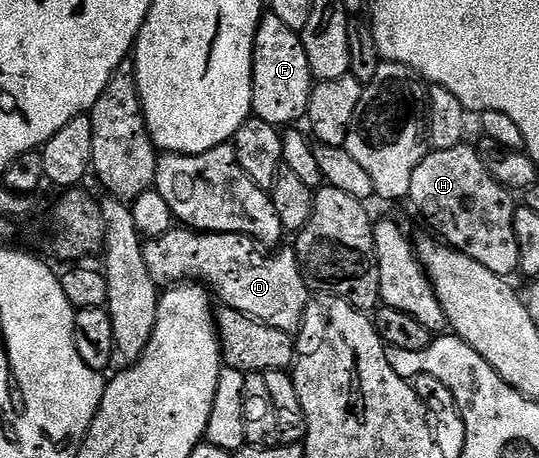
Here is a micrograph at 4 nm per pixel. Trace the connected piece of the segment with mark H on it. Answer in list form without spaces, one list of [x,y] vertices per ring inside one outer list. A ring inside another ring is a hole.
[[[462,143],[450,149],[433,149],[432,151],[426,152],[425,157],[419,163],[419,167],[415,167],[415,175],[411,175],[411,191],[409,192],[408,200],[410,202],[413,201],[414,207],[425,216],[426,223],[438,233],[436,236],[444,244],[448,245],[450,249],[457,249],[463,255],[475,259],[475,263],[483,263],[483,267],[487,267],[487,271],[495,271],[495,275],[509,279],[512,278],[511,275],[513,272],[516,274],[520,270],[519,239],[516,238],[515,231],[515,213],[519,205],[517,201],[513,202],[513,197],[514,194],[502,187],[493,178],[491,171],[487,171],[487,167],[483,163],[483,159],[477,154],[476,148],[472,144]]]

